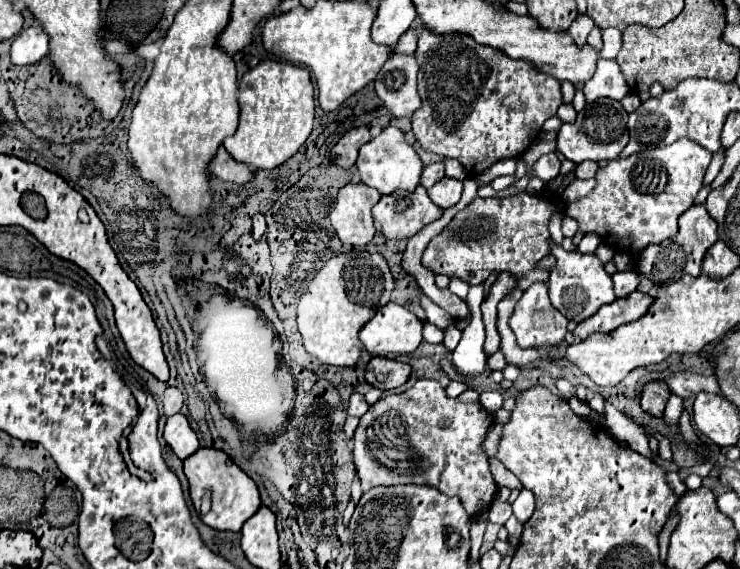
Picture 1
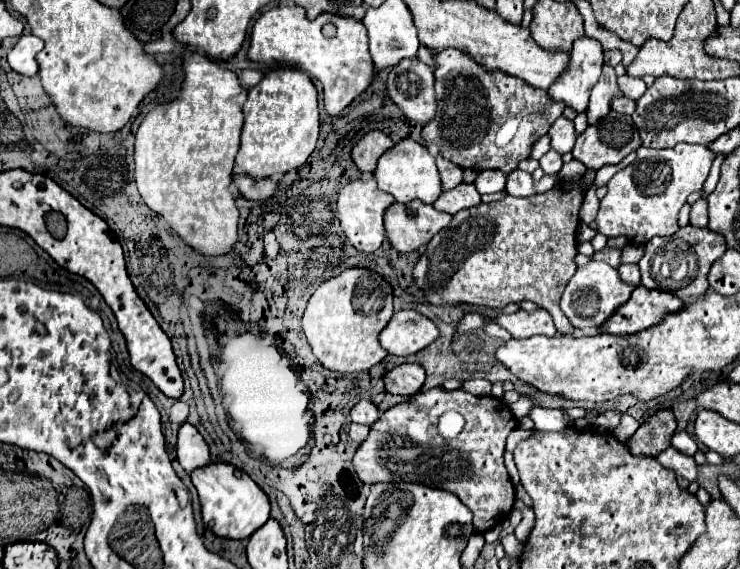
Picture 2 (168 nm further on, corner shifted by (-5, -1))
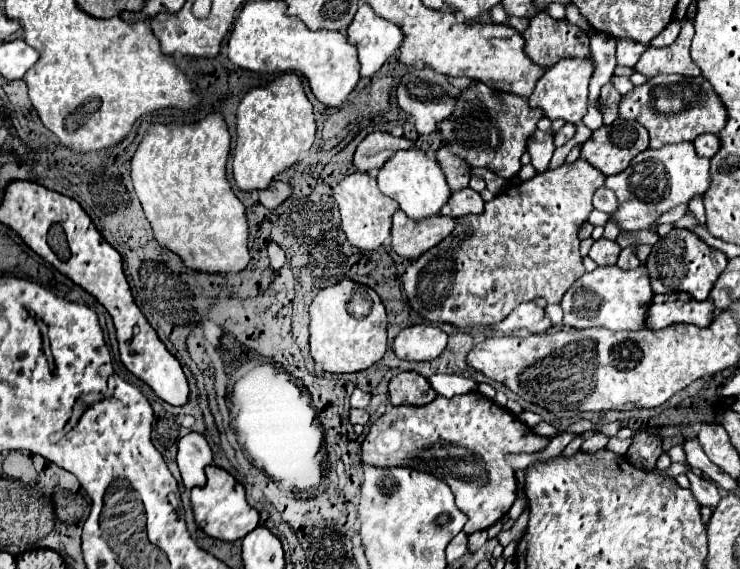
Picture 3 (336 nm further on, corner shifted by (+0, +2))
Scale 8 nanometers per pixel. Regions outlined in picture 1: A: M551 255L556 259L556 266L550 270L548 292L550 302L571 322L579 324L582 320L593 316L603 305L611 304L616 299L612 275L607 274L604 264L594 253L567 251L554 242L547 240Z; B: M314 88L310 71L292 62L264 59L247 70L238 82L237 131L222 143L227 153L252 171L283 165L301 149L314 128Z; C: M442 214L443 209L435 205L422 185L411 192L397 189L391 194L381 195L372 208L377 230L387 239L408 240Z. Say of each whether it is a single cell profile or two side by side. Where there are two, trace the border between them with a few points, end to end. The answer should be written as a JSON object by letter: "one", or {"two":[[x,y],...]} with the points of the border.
{"A":"one","B":"one","C":"one"}

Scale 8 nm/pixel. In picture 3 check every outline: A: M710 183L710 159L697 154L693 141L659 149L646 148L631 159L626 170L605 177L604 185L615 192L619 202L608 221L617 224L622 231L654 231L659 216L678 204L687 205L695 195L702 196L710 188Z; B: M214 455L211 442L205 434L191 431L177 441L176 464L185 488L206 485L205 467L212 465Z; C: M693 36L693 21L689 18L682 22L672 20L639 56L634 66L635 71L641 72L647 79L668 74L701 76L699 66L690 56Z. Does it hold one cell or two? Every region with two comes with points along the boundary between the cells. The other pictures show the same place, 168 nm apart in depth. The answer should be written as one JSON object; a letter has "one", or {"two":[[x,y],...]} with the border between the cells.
{"A":"one","B":"one","C":{"two":[[682,22],[676,38],[669,45],[662,47],[650,45]]}}

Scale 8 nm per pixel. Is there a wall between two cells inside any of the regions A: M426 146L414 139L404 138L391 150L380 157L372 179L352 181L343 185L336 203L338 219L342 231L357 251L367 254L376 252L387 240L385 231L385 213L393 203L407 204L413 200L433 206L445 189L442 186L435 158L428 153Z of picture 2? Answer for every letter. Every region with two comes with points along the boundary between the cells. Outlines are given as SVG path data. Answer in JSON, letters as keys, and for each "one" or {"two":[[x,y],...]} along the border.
{"A":{"two":[[374,177],[376,185],[381,190],[389,193],[395,201]]}}

